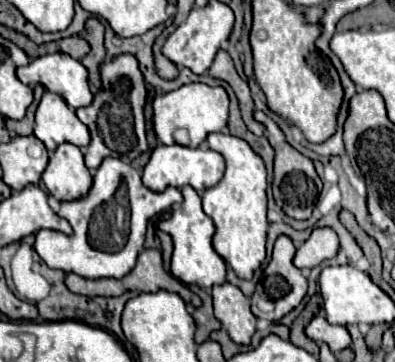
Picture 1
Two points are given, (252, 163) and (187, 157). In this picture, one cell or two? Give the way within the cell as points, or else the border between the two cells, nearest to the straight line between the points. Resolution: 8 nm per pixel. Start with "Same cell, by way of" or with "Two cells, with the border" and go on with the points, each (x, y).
Two cells, with the border (201, 195), (208, 188), (218, 184), (225, 172), (224, 157), (204, 144)

